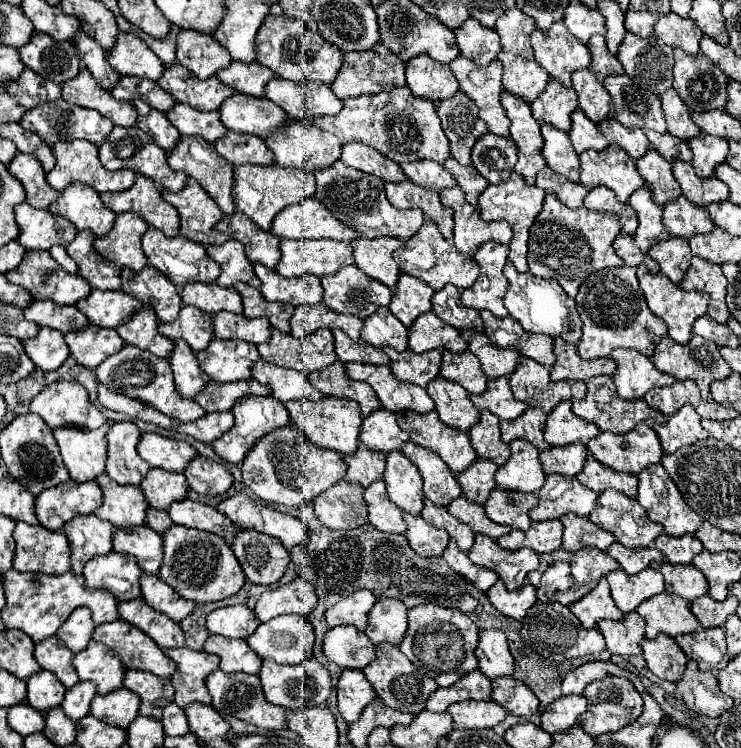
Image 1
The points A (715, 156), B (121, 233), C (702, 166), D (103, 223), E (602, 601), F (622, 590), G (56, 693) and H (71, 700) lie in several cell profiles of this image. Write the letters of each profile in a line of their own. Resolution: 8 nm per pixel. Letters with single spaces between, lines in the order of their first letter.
A C
B
D
E
F
G
H

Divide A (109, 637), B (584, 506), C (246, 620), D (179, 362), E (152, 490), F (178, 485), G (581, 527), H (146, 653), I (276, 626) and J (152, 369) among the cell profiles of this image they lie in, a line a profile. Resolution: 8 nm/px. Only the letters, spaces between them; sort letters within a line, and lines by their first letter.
A H
B
C
D
E F
G
I
J

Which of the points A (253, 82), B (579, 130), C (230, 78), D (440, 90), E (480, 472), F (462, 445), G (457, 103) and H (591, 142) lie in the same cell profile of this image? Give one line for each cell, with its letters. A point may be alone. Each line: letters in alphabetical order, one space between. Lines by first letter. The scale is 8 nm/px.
A C
B H
D
E
F
G

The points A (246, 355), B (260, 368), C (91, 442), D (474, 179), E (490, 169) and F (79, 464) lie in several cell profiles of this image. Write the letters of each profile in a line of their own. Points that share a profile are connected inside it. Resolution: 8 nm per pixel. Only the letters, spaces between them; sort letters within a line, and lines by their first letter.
A
B
C F
D
E

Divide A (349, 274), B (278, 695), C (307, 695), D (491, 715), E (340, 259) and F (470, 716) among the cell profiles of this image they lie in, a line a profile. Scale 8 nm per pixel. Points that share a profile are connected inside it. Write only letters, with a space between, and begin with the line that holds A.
A
B C
D F
E

